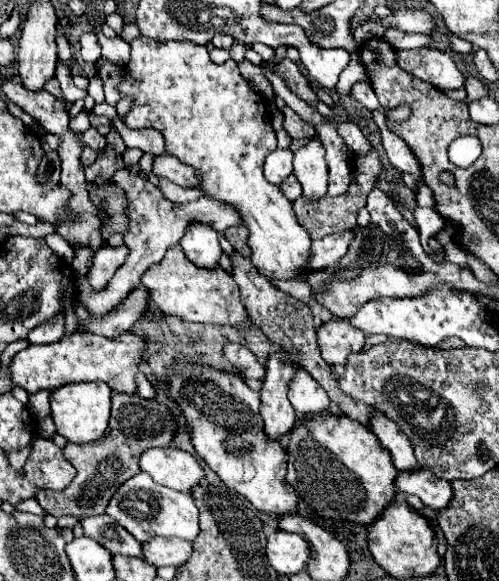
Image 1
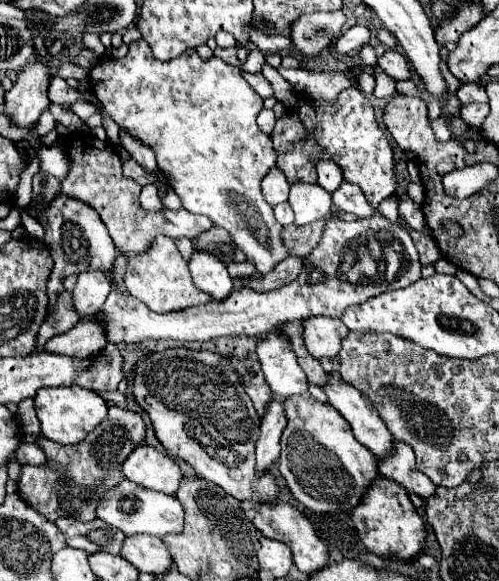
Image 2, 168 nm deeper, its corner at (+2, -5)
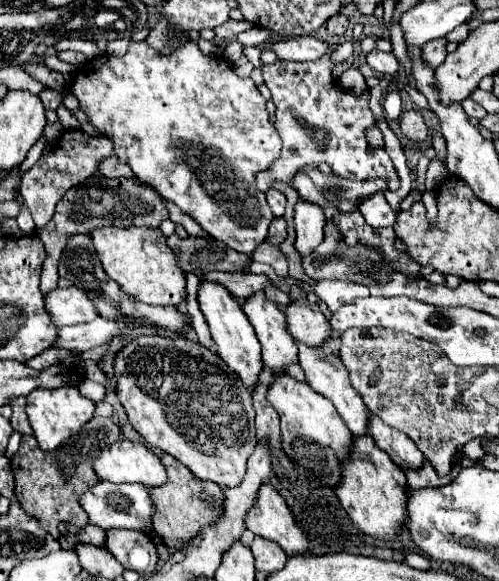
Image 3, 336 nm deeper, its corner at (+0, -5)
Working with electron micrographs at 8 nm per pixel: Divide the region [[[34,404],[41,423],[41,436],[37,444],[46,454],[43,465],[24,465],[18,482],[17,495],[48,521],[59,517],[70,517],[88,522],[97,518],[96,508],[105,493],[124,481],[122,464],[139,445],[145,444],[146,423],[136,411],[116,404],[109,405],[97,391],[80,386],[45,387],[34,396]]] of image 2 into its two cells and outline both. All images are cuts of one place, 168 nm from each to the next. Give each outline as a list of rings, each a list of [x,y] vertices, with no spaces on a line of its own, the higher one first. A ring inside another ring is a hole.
[[[80,386],[45,387],[38,390],[33,399],[41,423],[41,436],[62,445],[83,441],[105,419],[110,406],[99,392]]]
[[[111,404],[105,419],[80,443],[62,445],[38,436],[37,444],[46,454],[46,462],[22,466],[17,495],[48,521],[56,522],[59,517],[94,521],[96,508],[105,493],[124,481],[122,464],[134,449],[145,444],[147,427],[144,422],[138,412]]]

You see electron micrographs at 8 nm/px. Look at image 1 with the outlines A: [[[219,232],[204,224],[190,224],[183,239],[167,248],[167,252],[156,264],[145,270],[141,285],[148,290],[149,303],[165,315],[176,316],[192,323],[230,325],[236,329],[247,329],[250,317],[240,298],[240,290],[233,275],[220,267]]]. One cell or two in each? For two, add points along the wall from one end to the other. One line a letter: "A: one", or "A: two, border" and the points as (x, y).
A: two, border (179, 243), (183, 253), (197, 266), (206, 269), (219, 267)

